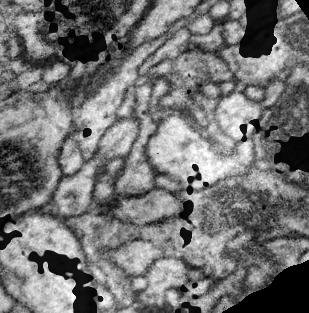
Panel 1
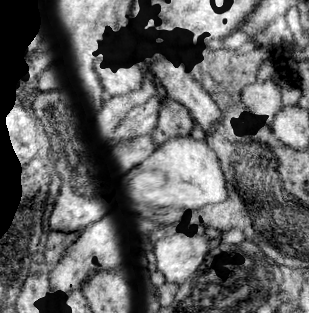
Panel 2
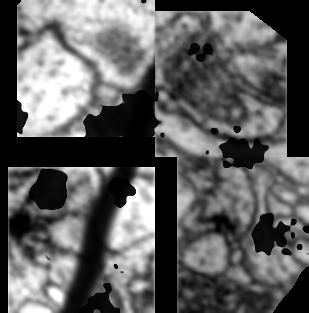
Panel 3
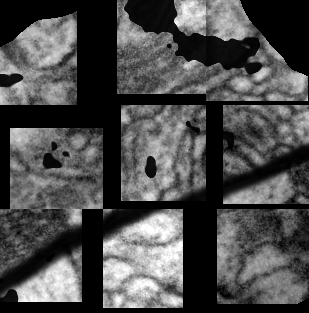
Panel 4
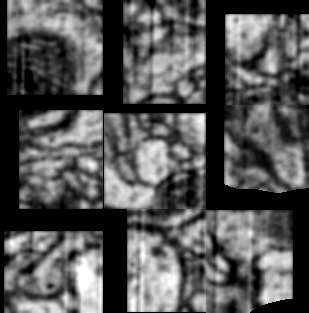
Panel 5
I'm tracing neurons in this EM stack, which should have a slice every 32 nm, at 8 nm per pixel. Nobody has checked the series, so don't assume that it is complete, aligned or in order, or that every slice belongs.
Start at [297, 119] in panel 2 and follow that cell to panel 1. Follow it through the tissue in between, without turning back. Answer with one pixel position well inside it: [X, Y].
[165, 273]

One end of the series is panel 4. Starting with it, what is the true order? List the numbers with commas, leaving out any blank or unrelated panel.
4, 5, 1, 3, 2

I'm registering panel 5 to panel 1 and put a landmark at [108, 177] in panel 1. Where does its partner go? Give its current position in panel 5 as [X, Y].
[17, 261]

